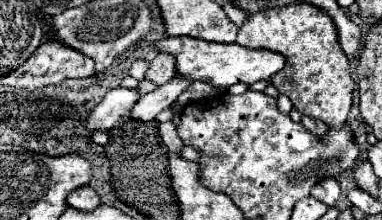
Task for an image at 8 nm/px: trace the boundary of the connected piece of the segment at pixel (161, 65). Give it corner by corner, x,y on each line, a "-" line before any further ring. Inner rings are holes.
166,53
156,55
156,59
150,63
150,69
146,71
146,79
152,81
156,87
168,83
174,75
176,75
174,61
172,61
172,57
168,57

